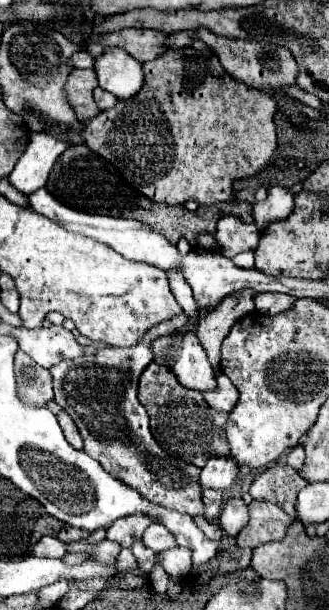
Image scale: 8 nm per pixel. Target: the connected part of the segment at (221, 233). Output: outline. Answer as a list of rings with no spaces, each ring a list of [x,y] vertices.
[[[223,217],[217,225],[215,239],[217,239],[217,249],[225,257],[233,257],[241,251],[255,249],[261,233],[253,223],[243,223],[237,217]]]

